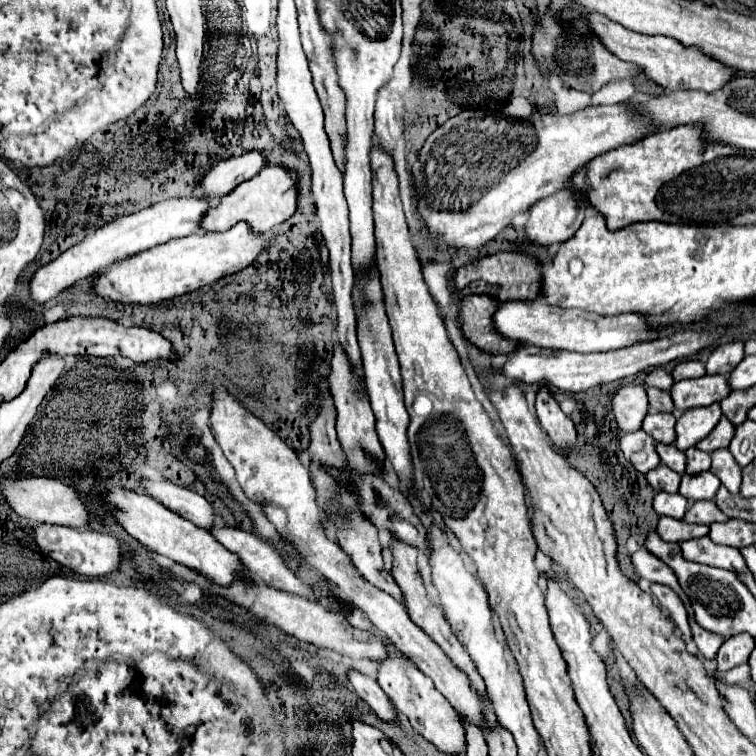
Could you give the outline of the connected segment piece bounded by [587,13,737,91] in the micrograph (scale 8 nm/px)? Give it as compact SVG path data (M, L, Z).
M589 13L589 27L599 35L599 39L605 43L605 47L615 53L621 61L631 61L643 69L645 75L649 75L655 83L659 83L663 89L669 91L685 91L685 89L699 89L699 91L715 91L717 87L723 87L737 75L737 69L725 67L717 63L717 59L701 53L697 47L685 47L677 39L665 37L665 35L643 35L635 33L615 21L609 21L607 17L599 13Z

